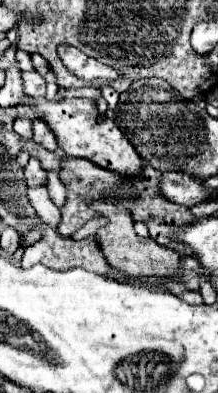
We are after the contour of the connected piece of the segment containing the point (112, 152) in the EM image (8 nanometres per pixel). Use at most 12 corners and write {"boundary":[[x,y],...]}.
{"boundary":[[89,98],[23,102],[59,148],[123,178],[145,162]]}

